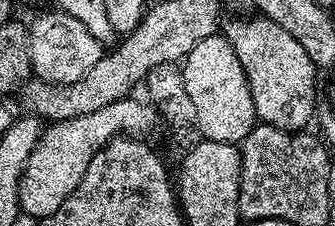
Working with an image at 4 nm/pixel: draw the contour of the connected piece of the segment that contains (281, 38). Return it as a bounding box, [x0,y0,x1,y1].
[223,16,319,132]

